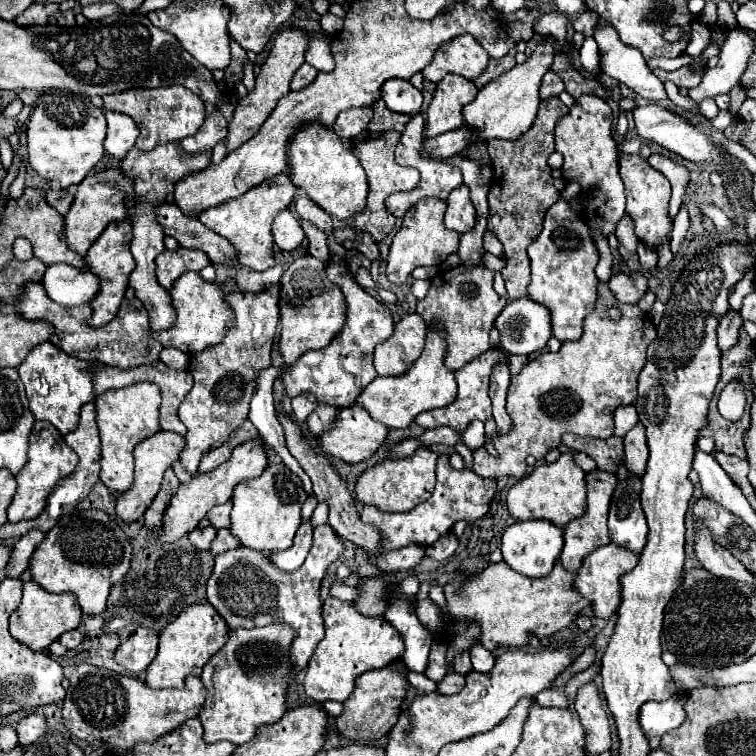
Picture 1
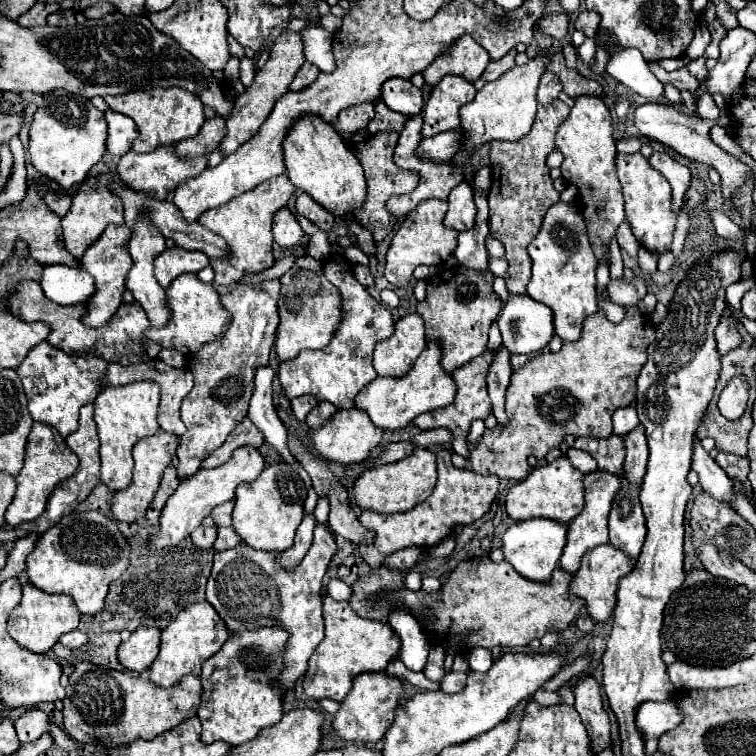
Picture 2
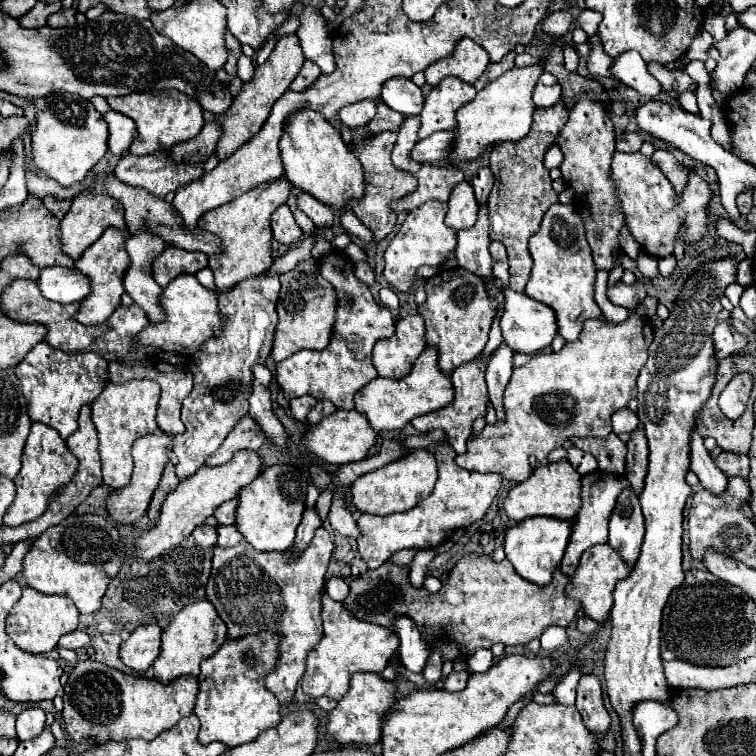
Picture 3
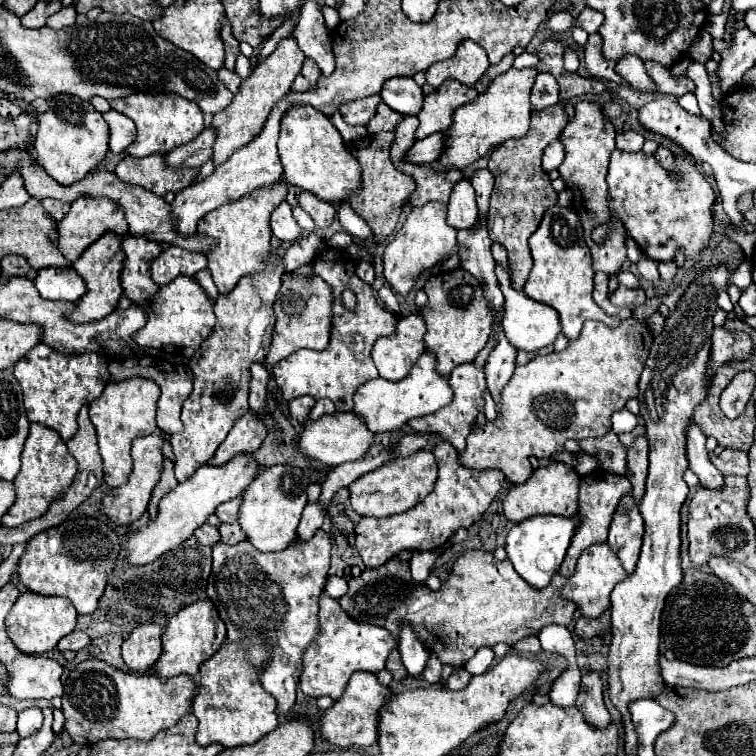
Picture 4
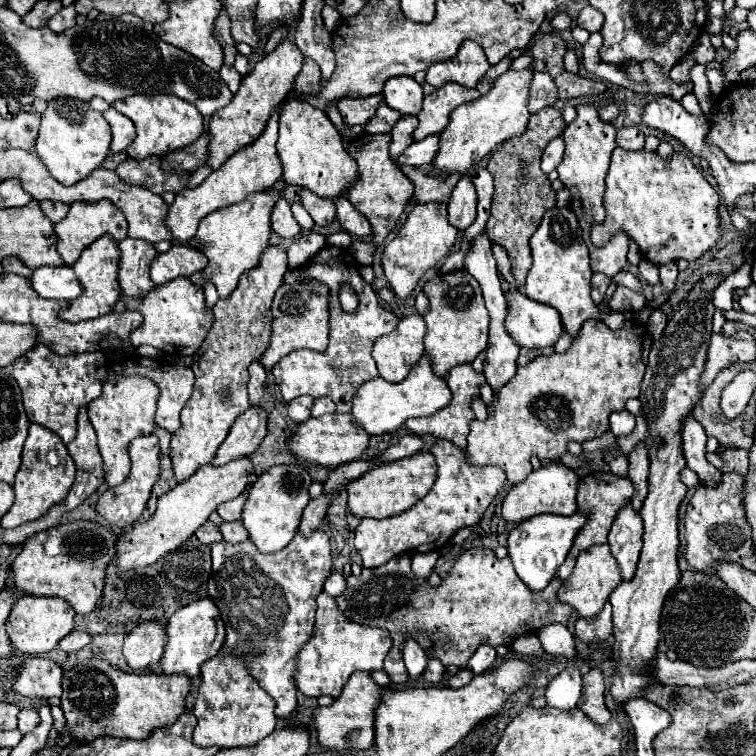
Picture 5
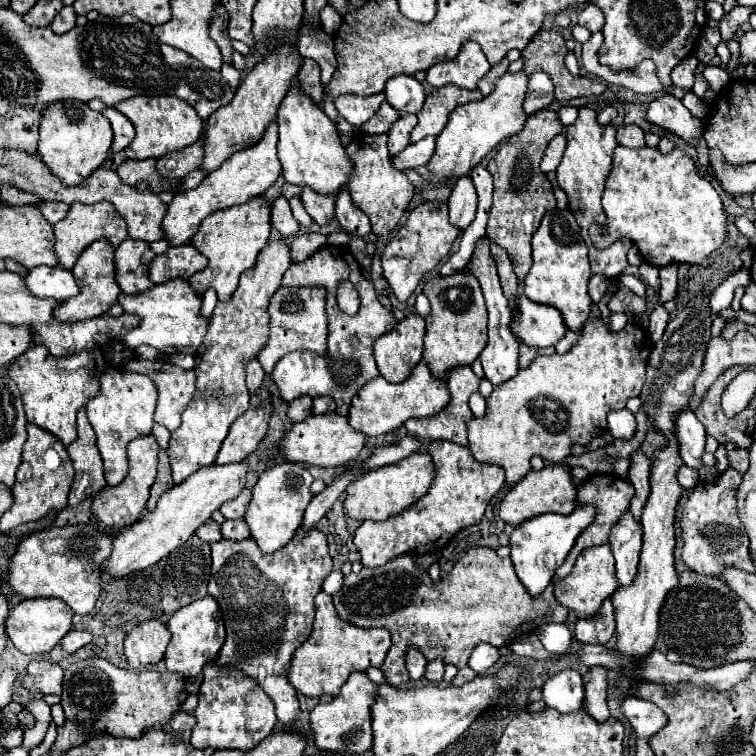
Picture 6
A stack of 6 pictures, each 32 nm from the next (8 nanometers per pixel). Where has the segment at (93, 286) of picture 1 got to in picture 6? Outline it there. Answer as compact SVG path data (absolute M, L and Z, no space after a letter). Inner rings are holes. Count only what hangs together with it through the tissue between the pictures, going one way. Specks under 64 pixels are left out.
M38 266L28 272L24 278L26 288L36 298L54 298L54 300L68 300L76 296L78 288L70 270L60 266Z

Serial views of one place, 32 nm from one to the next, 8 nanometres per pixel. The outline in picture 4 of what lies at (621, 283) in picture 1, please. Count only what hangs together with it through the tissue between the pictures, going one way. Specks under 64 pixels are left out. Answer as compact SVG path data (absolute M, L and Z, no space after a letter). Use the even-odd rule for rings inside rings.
M618 286L612 296L610 296L610 302L614 306L624 306L624 308L630 308L630 310L636 310L638 306L642 306L646 302L646 296L644 296L644 290L638 288L638 290L632 290L632 288L626 288L626 286Z

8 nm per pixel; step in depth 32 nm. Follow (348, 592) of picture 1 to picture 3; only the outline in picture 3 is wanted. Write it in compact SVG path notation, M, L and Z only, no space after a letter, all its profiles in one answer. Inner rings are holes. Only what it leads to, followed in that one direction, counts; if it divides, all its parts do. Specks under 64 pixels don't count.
M340 576L336 578L330 578L326 582L326 594L334 600L344 600L344 596L348 596L348 582Z

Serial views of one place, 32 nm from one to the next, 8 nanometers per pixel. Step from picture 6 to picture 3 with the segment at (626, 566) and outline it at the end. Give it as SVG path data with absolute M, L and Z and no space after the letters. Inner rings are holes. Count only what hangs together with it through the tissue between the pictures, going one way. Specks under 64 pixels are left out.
M626 488L610 516L610 538L608 544L622 556L624 564L632 570L644 538L644 516L640 512L638 496L632 488Z

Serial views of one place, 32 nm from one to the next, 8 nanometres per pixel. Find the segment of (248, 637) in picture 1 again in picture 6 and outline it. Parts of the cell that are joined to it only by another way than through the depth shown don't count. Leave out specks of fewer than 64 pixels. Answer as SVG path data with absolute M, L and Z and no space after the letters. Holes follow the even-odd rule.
M212 664L204 666L204 680L200 686L198 708L194 710L196 726L192 732L192 746L206 750L252 750L258 746L276 726L274 704L260 692L254 680L240 676L240 672L216 672Z

